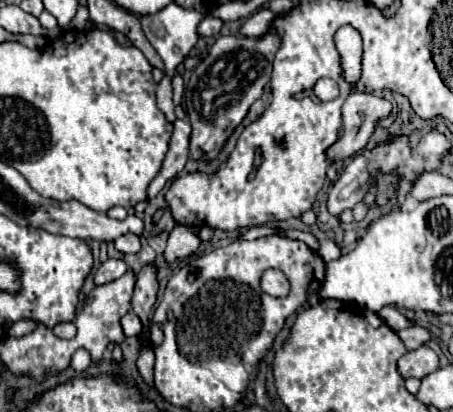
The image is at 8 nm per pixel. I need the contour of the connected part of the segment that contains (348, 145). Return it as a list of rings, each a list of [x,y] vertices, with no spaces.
[[[352,90],[342,106],[342,134],[336,140],[336,144],[332,144],[332,148],[328,148],[326,152],[328,162],[334,164],[338,160],[346,160],[358,154],[358,150],[362,150],[368,144],[368,138],[372,136],[376,122],[380,118],[386,118],[390,110],[392,104],[388,100],[368,92]]]

